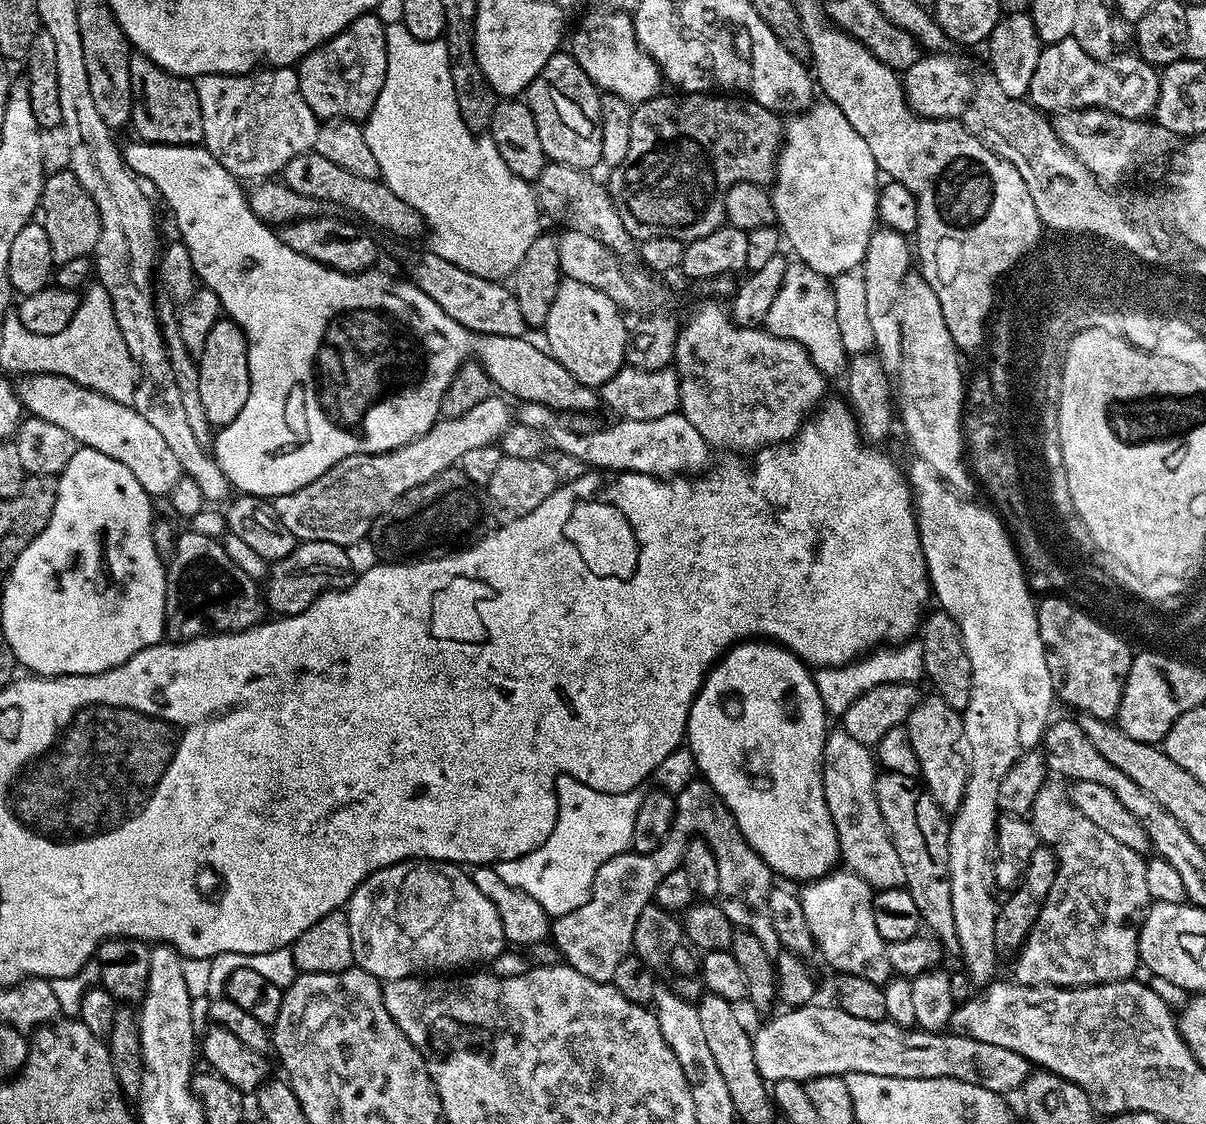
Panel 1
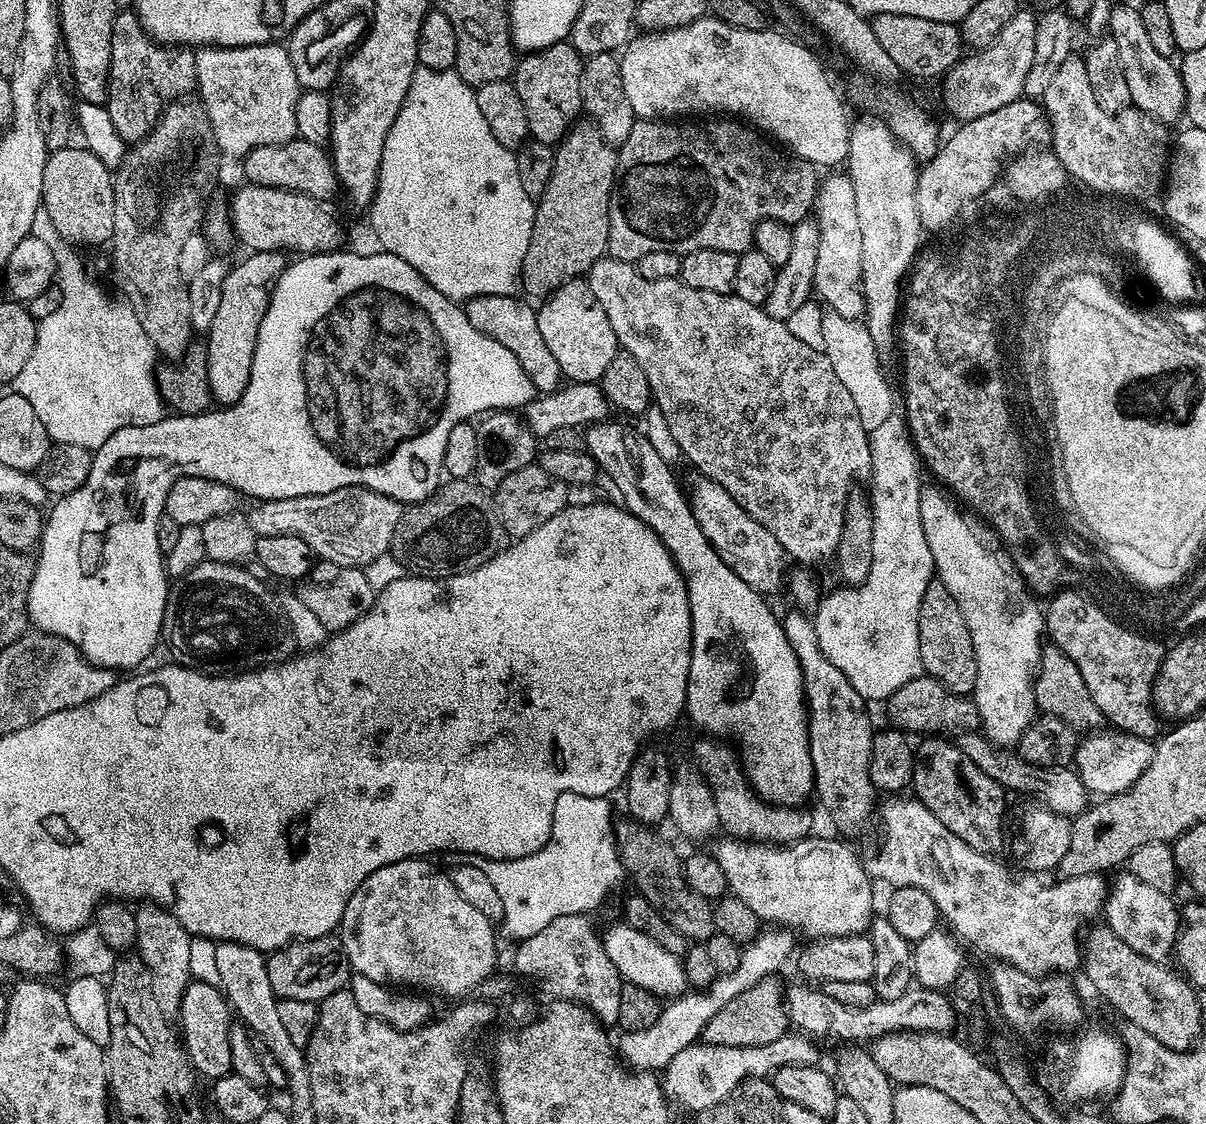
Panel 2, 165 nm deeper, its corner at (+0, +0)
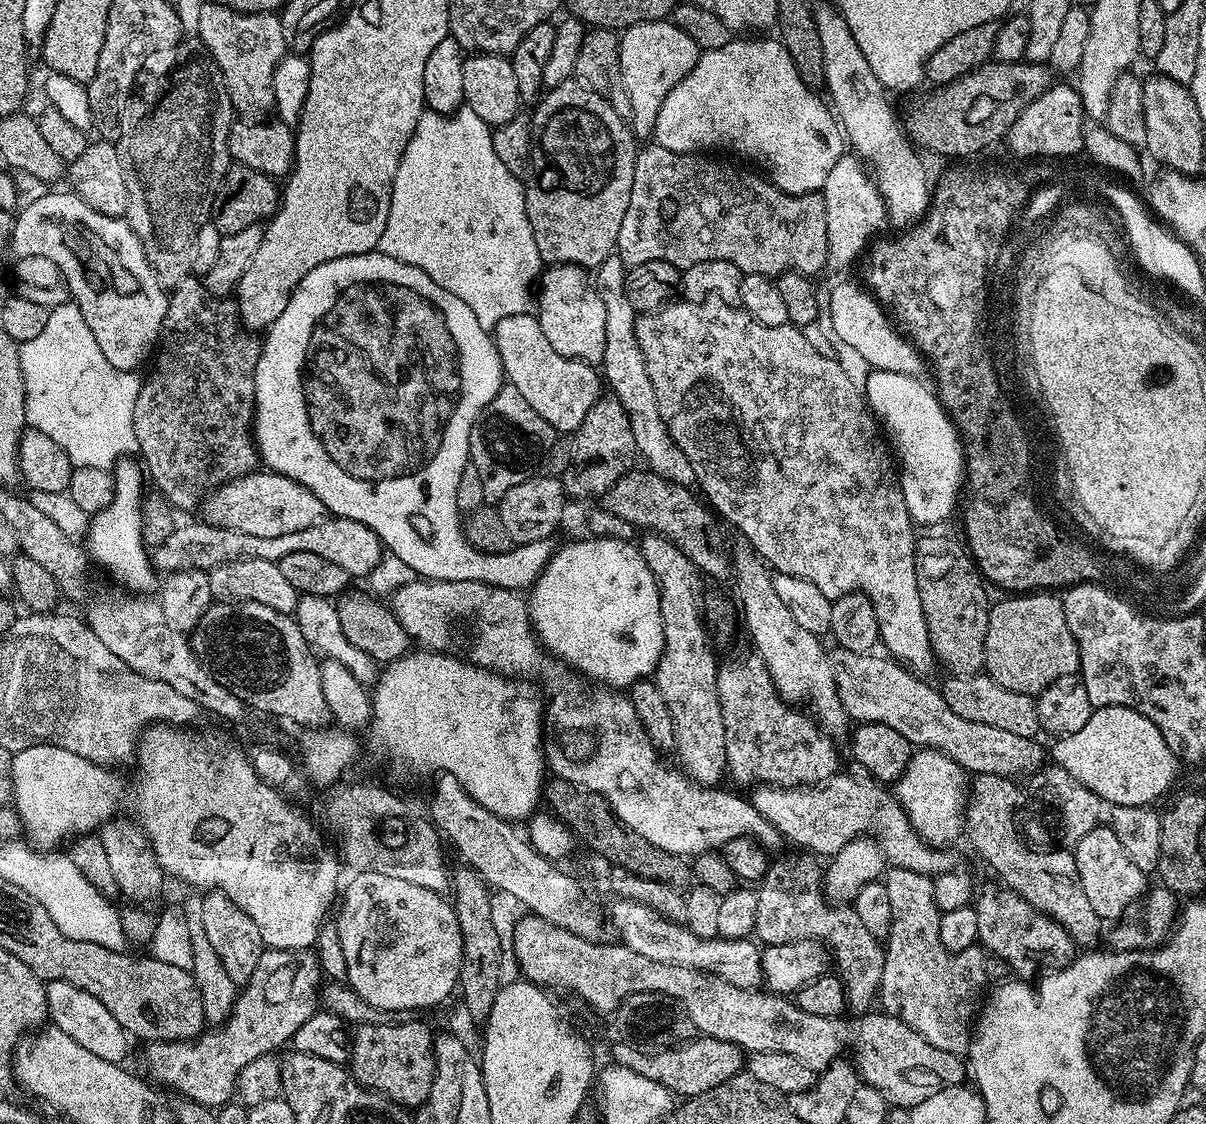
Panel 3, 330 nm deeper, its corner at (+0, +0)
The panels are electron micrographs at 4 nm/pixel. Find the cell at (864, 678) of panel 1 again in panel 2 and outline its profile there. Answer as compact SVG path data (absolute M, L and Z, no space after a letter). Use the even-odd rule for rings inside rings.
M896 412L891 414L868 434L868 445L872 470L868 480L868 497L874 518L870 572L860 584L840 586L840 589L825 597L823 595L815 605L816 612L812 614L812 621L824 656L846 675L847 681L857 690L859 696L866 702L884 702L899 686L904 686L925 673L919 649L919 607L926 588L933 583L935 568L933 554L930 553L922 527L922 464L908 432L907 419Z

